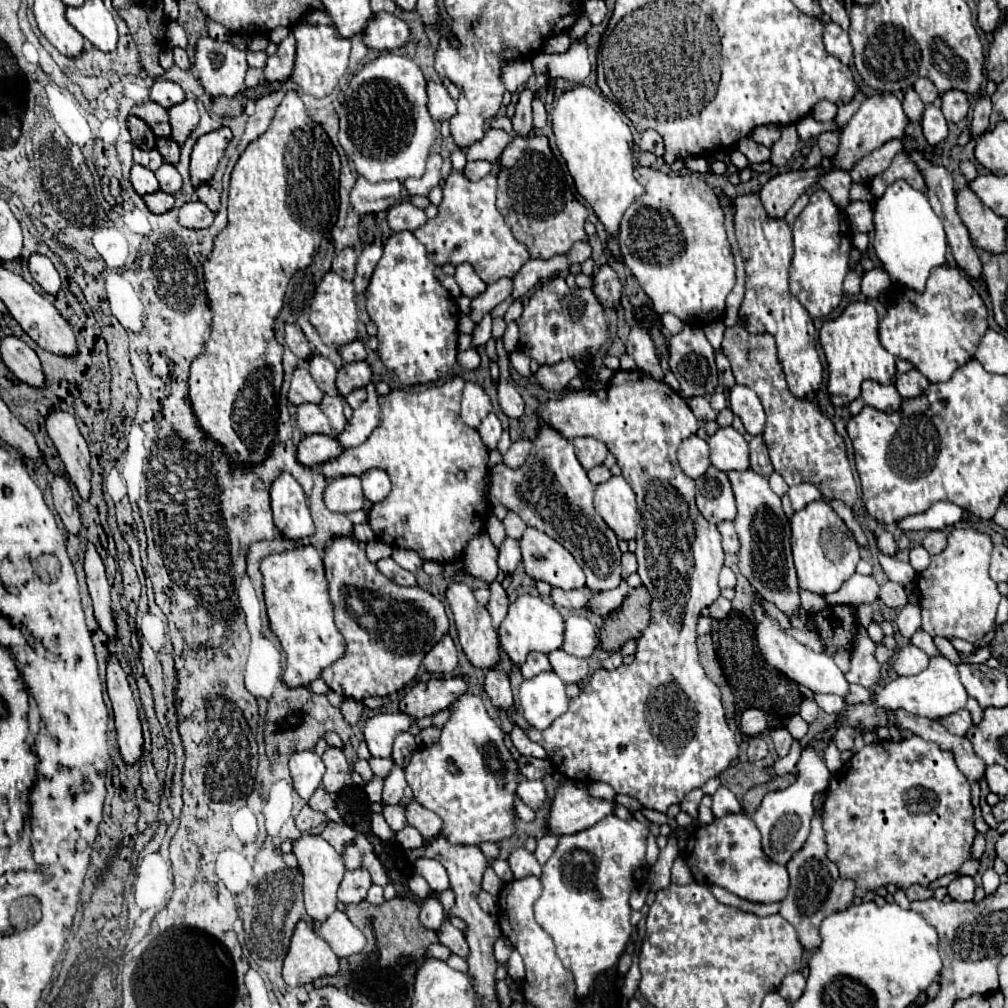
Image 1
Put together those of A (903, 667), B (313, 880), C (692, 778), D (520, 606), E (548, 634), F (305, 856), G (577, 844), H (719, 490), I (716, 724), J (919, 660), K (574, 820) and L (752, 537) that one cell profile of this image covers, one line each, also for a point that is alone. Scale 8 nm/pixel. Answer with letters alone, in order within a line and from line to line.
A J
B F
C I
D E
G
H
K
L

